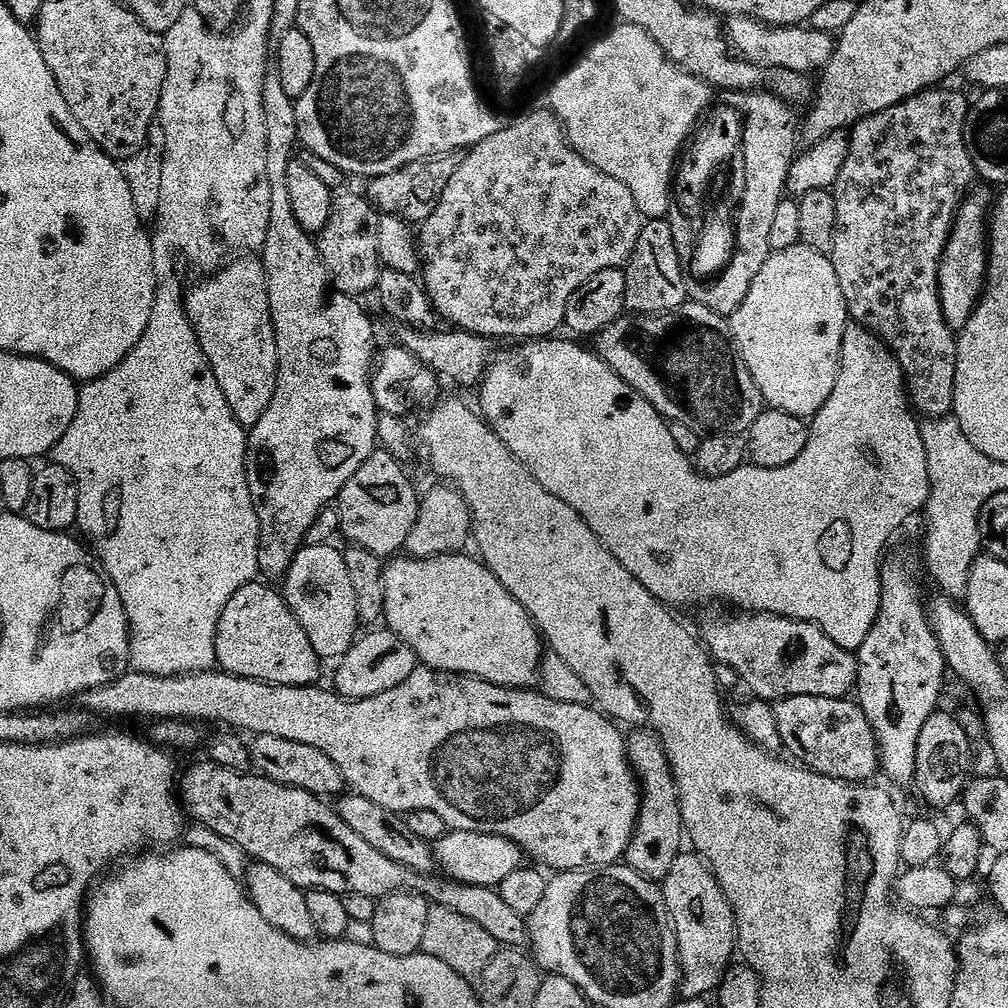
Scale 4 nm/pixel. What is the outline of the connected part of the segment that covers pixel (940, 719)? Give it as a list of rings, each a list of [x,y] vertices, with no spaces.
[[[937,710],[930,718],[926,718],[926,726],[922,726],[922,734],[918,734],[918,754],[916,755],[916,778],[914,792],[917,792],[932,808],[948,808],[963,797],[964,789],[969,783],[968,763],[972,760],[972,744],[968,741],[968,732],[945,710]]]

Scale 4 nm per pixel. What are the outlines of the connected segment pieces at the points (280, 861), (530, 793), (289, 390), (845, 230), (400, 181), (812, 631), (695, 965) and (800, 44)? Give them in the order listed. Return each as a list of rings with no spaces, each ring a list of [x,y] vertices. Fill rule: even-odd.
[[[205,762],[194,765],[185,776],[183,773],[178,784],[178,796],[185,813],[195,823],[205,824],[207,828],[214,830],[214,834],[222,834],[222,838],[237,844],[253,861],[278,870],[278,874],[290,878],[290,882],[294,882],[299,888],[321,888],[327,892],[337,892],[342,897],[366,895],[375,898],[389,896],[390,893],[401,890],[415,890],[421,896],[428,897],[435,907],[454,910],[454,914],[462,914],[462,918],[478,922],[478,926],[482,926],[482,930],[486,930],[486,934],[494,938],[497,946],[523,949],[529,943],[527,919],[517,914],[510,906],[506,906],[497,889],[459,884],[457,880],[447,879],[440,874],[412,872],[398,862],[390,862],[386,854],[378,854],[374,846],[369,846],[359,834],[354,834],[354,830],[350,830],[350,826],[342,822],[335,807],[328,805],[327,808],[324,805],[327,803],[321,797],[306,790],[282,786],[259,774],[241,774]]]
[[[423,666],[416,667],[414,674],[410,674],[410,678],[402,682],[402,686],[394,686],[394,690],[386,690],[386,694],[378,694],[365,700],[343,700],[335,691],[328,689],[327,692],[320,687],[278,686],[250,678],[238,678],[219,670],[191,672],[185,676],[155,676],[129,670],[106,686],[81,692],[78,703],[79,707],[93,718],[105,716],[108,720],[124,720],[127,716],[137,716],[140,720],[148,720],[147,722],[190,720],[204,726],[224,724],[220,726],[252,736],[274,734],[274,738],[286,738],[290,742],[302,742],[302,746],[314,746],[314,750],[322,750],[322,754],[326,754],[326,758],[330,758],[330,762],[334,762],[334,766],[342,770],[345,785],[355,795],[370,798],[370,802],[378,802],[378,806],[386,806],[386,810],[401,814],[414,810],[434,810],[434,814],[445,820],[452,830],[470,830],[501,836],[517,844],[525,857],[533,856],[537,865],[545,869],[553,868],[551,871],[556,874],[607,868],[625,859],[632,836],[636,833],[636,820],[640,816],[640,785],[628,764],[628,751],[624,745],[625,733],[620,733],[621,729],[595,707],[558,702],[545,696],[540,690],[503,688],[485,680],[476,680],[473,676],[459,676],[456,672],[435,672],[434,669]]]
[[[275,62],[269,63],[266,70],[266,78],[262,82],[262,118],[266,118],[266,174],[270,178],[270,226],[266,226],[266,242],[262,249],[262,263],[268,275],[268,293],[270,294],[270,310],[272,311],[272,321],[276,331],[276,341],[280,351],[280,365],[278,366],[278,378],[276,379],[276,389],[274,398],[270,406],[266,406],[266,414],[262,414],[258,426],[254,426],[248,432],[248,485],[250,494],[256,502],[256,513],[260,523],[260,545],[258,546],[258,566],[259,575],[269,581],[279,581],[290,570],[294,558],[305,547],[306,537],[310,526],[314,526],[314,518],[322,514],[322,510],[329,507],[339,497],[340,492],[354,478],[358,466],[370,458],[370,454],[377,451],[378,441],[376,439],[376,417],[378,409],[376,399],[372,393],[372,377],[374,375],[374,357],[377,355],[378,347],[372,341],[372,320],[364,313],[364,308],[359,299],[347,296],[341,292],[330,290],[328,271],[322,262],[320,252],[316,249],[316,240],[306,230],[302,230],[302,225],[298,223],[298,218],[294,214],[294,205],[290,202],[290,186],[286,186],[286,178],[290,166],[294,162],[292,147],[297,147],[300,135],[298,134],[298,114],[296,113],[296,101],[286,94],[282,87],[282,78],[278,74],[278,66]]]
[[[937,86],[931,90],[925,90],[918,93],[917,96],[911,96],[903,104],[896,104],[893,108],[887,108],[878,114],[867,116],[865,120],[855,125],[850,132],[852,138],[850,154],[846,154],[846,163],[842,165],[842,174],[838,174],[838,182],[830,190],[836,211],[836,229],[834,230],[830,259],[838,274],[838,286],[842,286],[842,294],[846,298],[848,315],[855,323],[874,333],[896,355],[896,361],[900,363],[900,368],[904,372],[906,391],[913,409],[921,417],[930,420],[941,420],[944,416],[952,416],[954,412],[952,403],[956,385],[958,336],[946,322],[946,314],[940,301],[940,263],[944,257],[952,228],[956,225],[956,214],[960,211],[965,196],[972,191],[978,180],[976,168],[972,165],[964,137],[970,107],[969,97],[964,97],[960,92],[947,92],[946,89],[947,87]]]
[[[463,151],[427,156],[424,160],[410,162],[410,166],[402,166],[402,170],[371,177],[369,184],[372,185],[366,189],[366,195],[377,212],[385,216],[396,216],[412,226],[419,226],[426,218],[430,218],[430,214],[434,214],[446,186],[450,186],[450,178],[454,178],[463,161]]]
[[[743,610],[737,611],[736,616],[716,616],[713,620],[708,620],[704,624],[704,636],[702,635],[702,643],[708,649],[708,655],[712,657],[717,665],[729,668],[736,672],[737,677],[753,692],[753,697],[759,698],[764,702],[775,702],[777,700],[785,700],[788,696],[825,696],[826,698],[844,698],[855,689],[856,686],[856,657],[851,651],[842,646],[838,646],[834,642],[834,638],[830,638],[824,633],[823,628],[816,624],[811,624],[809,620],[791,620],[788,616],[770,616],[767,614],[753,614]]]
[[[682,854],[674,866],[670,866],[670,874],[662,881],[662,891],[682,961],[679,995],[685,1000],[698,1000],[707,997],[707,992],[715,993],[719,989],[726,970],[732,967],[737,955],[738,937],[736,915],[720,889],[716,875],[699,855],[691,855]]]
[[[729,16],[726,20],[729,45],[743,59],[766,68],[785,68],[805,74],[819,73],[828,65],[836,50],[836,40],[827,32],[819,32],[810,26],[774,28],[749,16]]]

